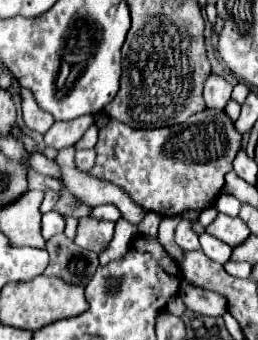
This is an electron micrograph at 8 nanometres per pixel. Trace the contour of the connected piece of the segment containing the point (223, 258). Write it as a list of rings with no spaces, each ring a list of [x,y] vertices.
[[[203,232],[203,234],[199,236],[199,242],[201,242],[201,250],[203,250],[211,260],[215,260],[215,262],[219,262],[219,264],[225,264],[225,262],[229,260],[229,256],[231,256],[231,246],[227,246],[225,242],[213,238],[213,236],[207,234],[207,232]]]

